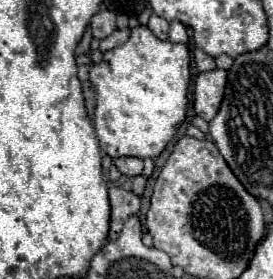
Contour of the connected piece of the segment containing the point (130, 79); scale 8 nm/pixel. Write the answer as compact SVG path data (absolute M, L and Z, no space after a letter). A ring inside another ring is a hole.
M137 25L137 27L131 31L131 37L129 37L123 45L117 45L115 49L103 53L101 63L93 65L91 71L89 71L89 75L91 75L91 83L93 83L93 87L95 87L95 95L97 95L97 107L95 107L93 125L95 125L97 139L99 139L99 145L101 145L101 149L103 149L103 153L107 153L111 159L115 159L115 157L139 157L139 159L147 159L147 157L155 159L155 157L159 157L159 153L167 147L167 143L169 143L169 141L173 139L173 135L177 133L179 125L185 121L185 111L187 111L187 101L189 101L189 99L187 99L187 95L189 95L189 81L191 81L191 75L189 75L189 47L183 45L183 43L171 43L171 41L167 41L167 39L163 41L163 39L155 37L149 27Z

